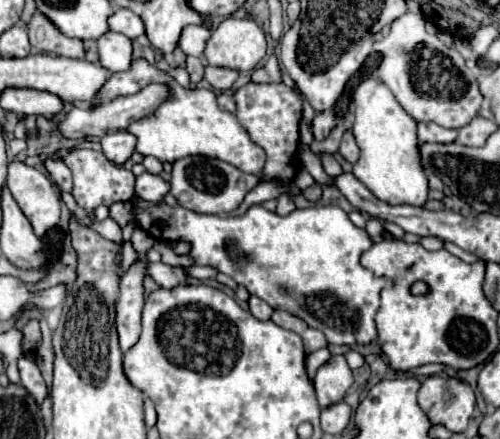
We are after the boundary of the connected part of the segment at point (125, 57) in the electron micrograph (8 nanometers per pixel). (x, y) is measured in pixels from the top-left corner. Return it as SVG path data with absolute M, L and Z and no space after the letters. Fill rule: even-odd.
M107 31L99 37L99 57L101 67L113 73L127 71L133 63L133 41L127 35Z

